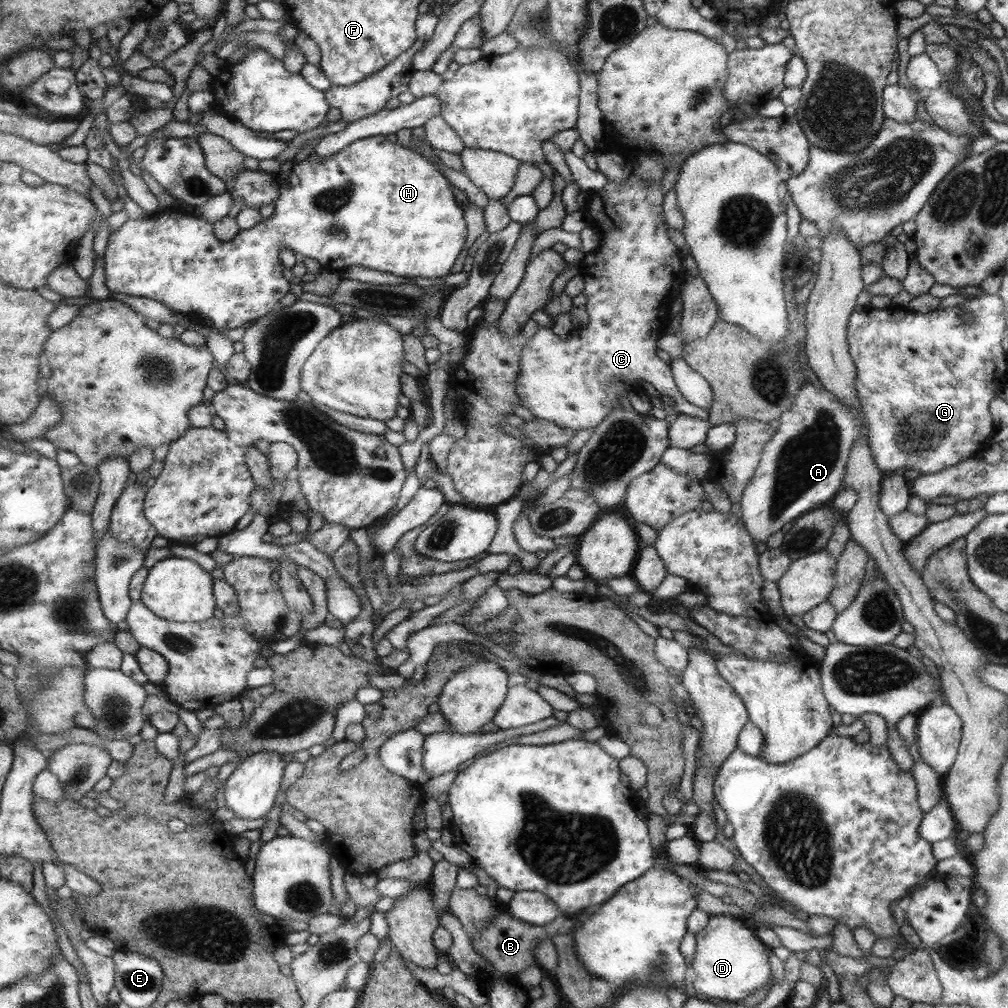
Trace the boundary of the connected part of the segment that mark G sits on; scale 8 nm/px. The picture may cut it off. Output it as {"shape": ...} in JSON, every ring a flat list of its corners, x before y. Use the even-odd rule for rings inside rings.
{"shape":[[981,292,979,295,967,299,961,305,947,307,946,309,936,308,924,314,915,314,908,308,892,305,883,310,868,308,866,312,854,311,851,313,850,320,847,321,846,342,849,344,850,357,857,368,853,388,855,388,855,394,857,394,859,404,861,404,861,411,865,414,865,420,867,420,867,426,869,426,867,441,880,471,887,472,903,467,905,470,918,470,918,474,921,476,938,473,949,466,957,465,959,462,971,458,971,456,975,456,977,452,983,452,983,448,989,444,991,434,995,430,993,419,989,414,989,398,998,394,997,384,1007,382,1007,362,1005,362,1005,352,1001,348,1001,336,1003,336,1003,330,1005,330,1001,299,998,293,986,294],[961,312,969,314,973,320,970,322,961,321,961,317,959,317]]}

